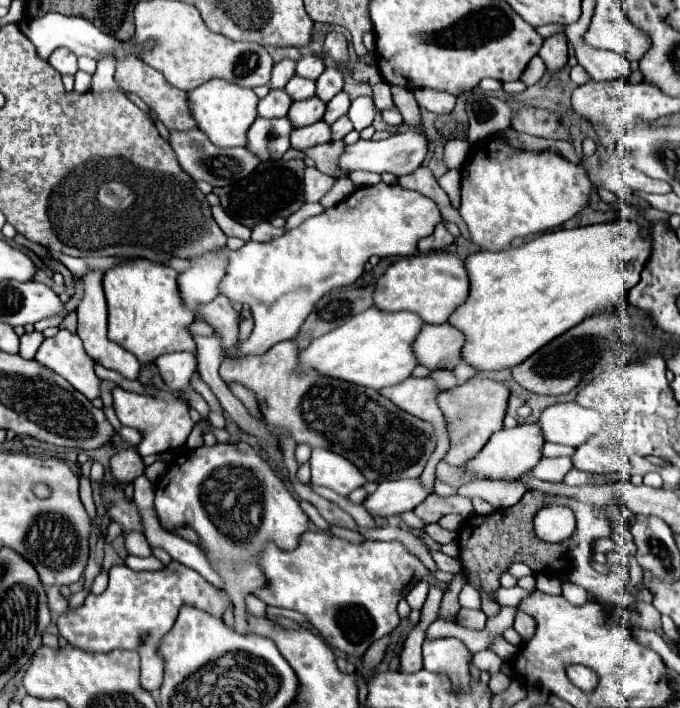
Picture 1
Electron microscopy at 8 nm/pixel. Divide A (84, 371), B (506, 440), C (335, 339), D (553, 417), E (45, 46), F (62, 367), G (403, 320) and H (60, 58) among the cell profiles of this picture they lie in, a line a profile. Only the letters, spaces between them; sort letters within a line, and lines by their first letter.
A F
B
C G
D
E
H

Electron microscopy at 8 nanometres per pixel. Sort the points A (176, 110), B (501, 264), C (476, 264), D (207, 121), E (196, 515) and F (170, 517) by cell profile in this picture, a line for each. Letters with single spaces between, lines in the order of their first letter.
A
B C
D
E F

